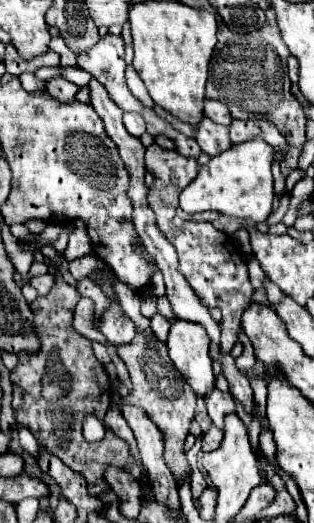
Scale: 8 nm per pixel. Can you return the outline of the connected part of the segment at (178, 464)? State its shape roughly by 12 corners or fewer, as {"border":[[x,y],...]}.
{"border":[[136,333],[118,345],[132,391],[162,431],[164,459],[182,485],[184,439],[196,395],[166,343]]}

